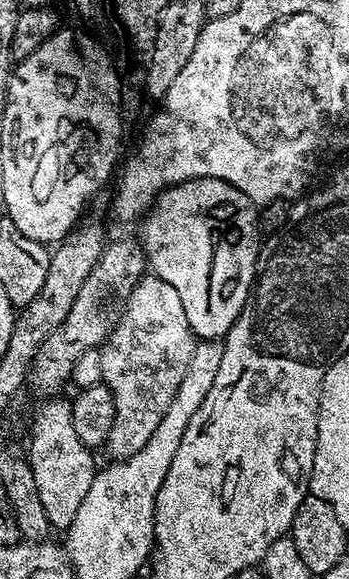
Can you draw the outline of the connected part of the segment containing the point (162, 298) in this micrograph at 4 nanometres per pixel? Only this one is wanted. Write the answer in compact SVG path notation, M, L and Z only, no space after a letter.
M148 272L139 278L134 288L123 299L124 315L115 319L111 332L99 347L100 374L103 385L110 388L114 396L114 424L108 433L106 450L109 450L116 460L123 460L134 456L154 436L154 428L162 421L163 414L174 400L182 376L189 367L190 358L198 343L195 334L190 328L190 320L186 320L186 308L182 308L182 300L166 280Z

